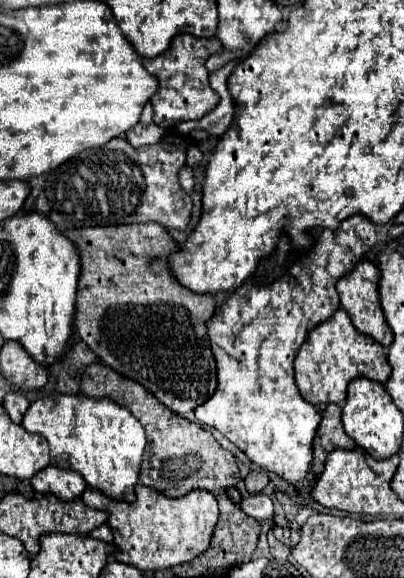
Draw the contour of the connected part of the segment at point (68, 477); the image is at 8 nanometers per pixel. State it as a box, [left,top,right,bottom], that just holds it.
[31,465,87,501]

